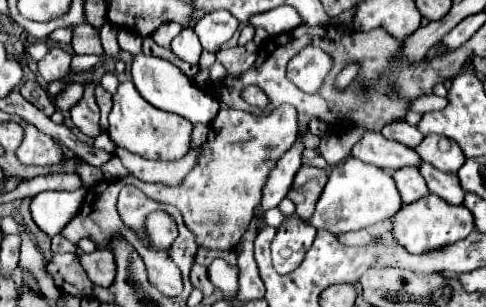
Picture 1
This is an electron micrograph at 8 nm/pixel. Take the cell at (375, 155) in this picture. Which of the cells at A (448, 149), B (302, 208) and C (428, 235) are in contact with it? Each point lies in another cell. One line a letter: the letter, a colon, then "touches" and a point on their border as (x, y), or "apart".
A: touches (418, 154)
B: apart
C: apart

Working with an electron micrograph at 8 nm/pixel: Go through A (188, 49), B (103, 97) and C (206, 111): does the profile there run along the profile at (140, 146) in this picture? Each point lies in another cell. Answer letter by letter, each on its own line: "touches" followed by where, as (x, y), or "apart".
A: apart
B: touches (109, 112)
C: touches (158, 107)

